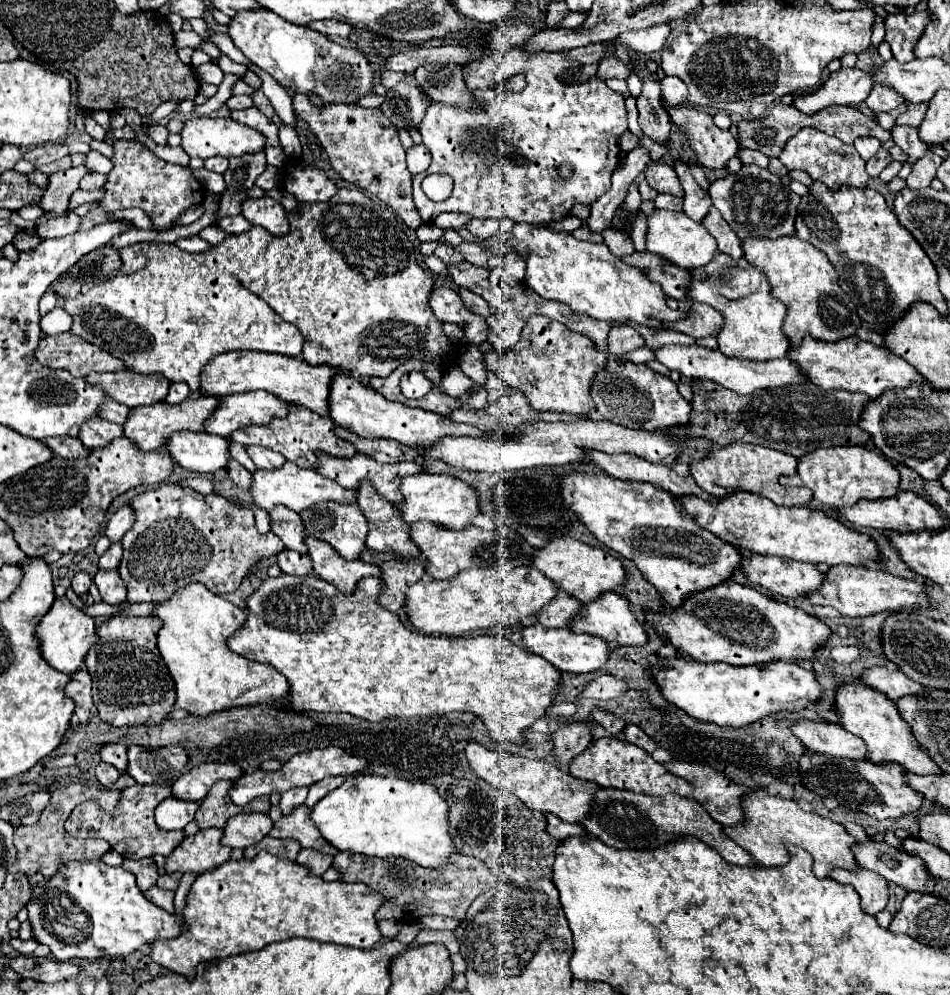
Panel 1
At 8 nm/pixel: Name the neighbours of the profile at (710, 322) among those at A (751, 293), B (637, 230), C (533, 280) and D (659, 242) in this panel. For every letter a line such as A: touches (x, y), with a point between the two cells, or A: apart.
A: touches (713, 308)
B: apart
C: touches (680, 319)
D: apart

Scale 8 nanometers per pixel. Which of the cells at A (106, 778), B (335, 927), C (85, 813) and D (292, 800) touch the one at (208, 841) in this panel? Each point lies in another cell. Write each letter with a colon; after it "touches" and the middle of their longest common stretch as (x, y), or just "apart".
A: apart
B: touches (214, 868)
C: touches (175, 847)
D: apart

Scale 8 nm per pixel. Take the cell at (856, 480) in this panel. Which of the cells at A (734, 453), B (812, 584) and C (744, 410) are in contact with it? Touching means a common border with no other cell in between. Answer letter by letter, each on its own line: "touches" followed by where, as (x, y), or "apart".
A: touches (810, 489)
B: apart
C: touches (832, 446)

